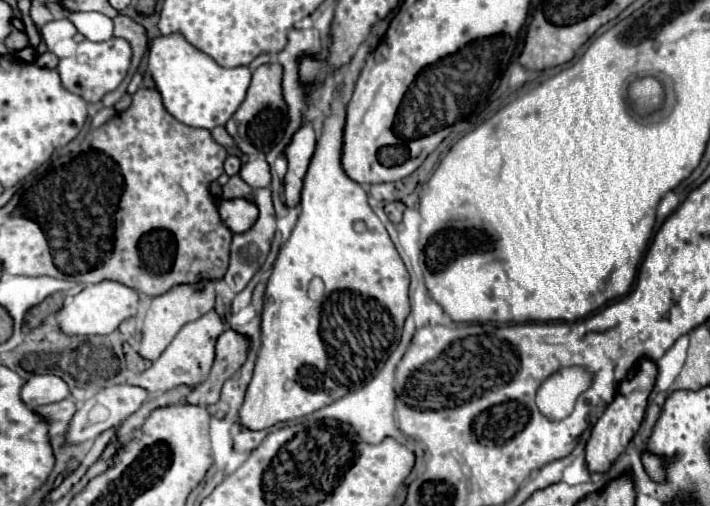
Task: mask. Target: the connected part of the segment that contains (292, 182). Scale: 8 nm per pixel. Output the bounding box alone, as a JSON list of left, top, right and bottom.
[285,120,315,208]

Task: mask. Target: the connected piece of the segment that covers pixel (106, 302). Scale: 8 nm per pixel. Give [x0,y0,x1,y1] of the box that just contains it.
[57,280,139,336]

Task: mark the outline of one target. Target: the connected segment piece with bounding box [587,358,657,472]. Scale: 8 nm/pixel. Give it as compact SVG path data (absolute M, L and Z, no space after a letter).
M643 358L643 360L637 360L637 364L631 368L631 372L627 374L627 380L619 384L619 392L615 394L615 400L605 408L603 416L593 426L591 438L587 442L587 464L591 472L605 472L615 462L615 458L625 450L629 440L637 434L645 418L647 398L655 386L655 378L657 378L657 364L649 358Z

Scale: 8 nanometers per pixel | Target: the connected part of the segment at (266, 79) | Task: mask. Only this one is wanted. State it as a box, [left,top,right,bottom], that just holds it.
[225,64,289,154]

